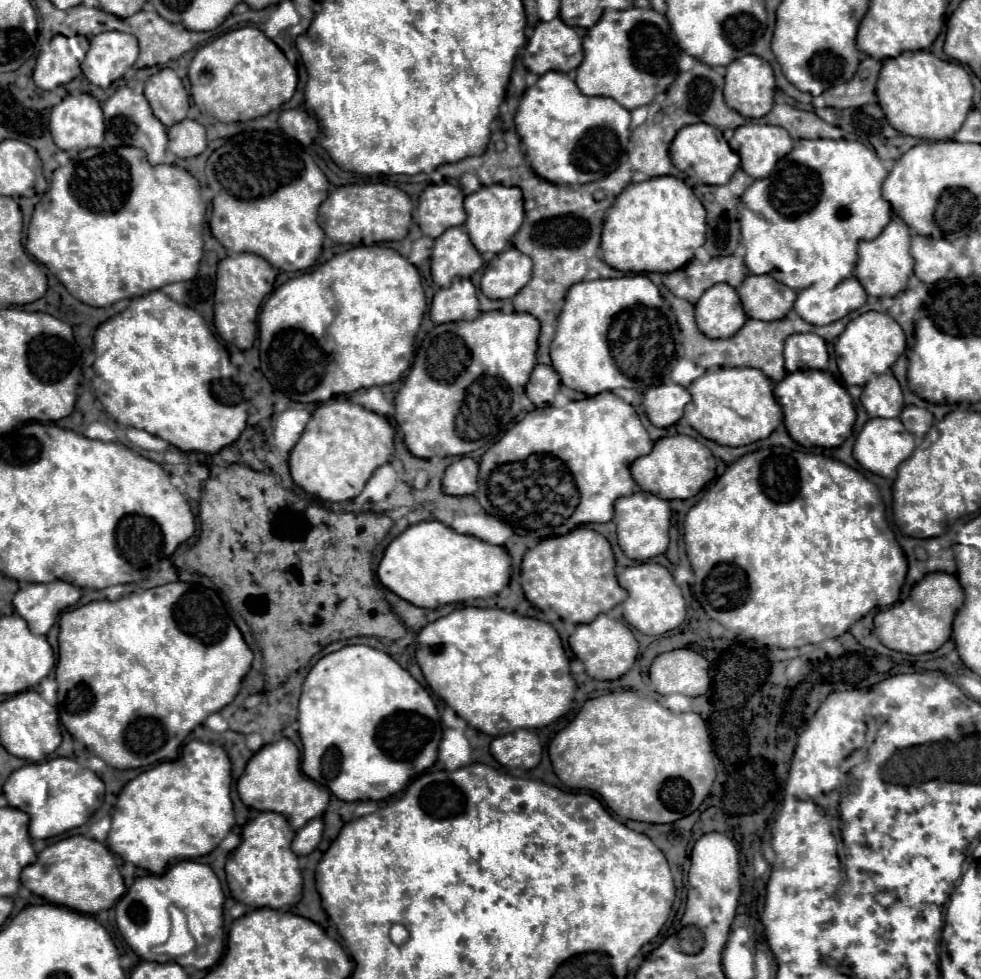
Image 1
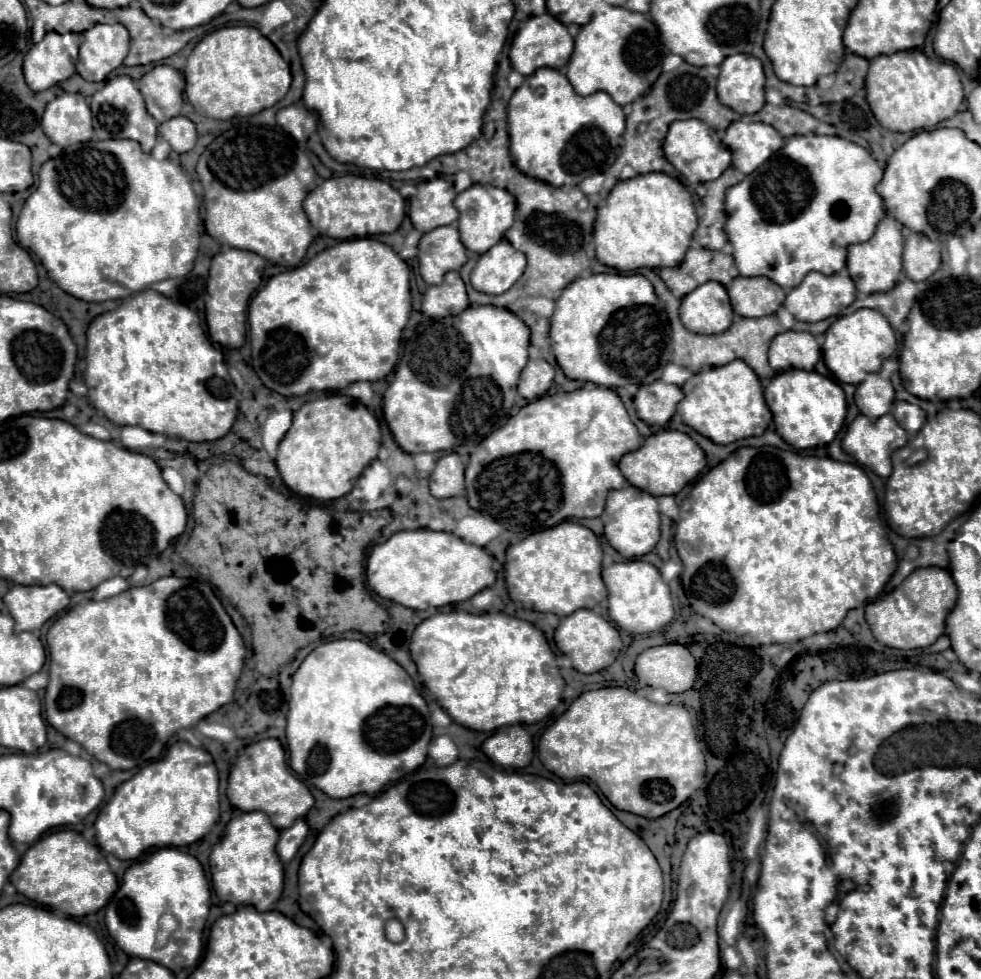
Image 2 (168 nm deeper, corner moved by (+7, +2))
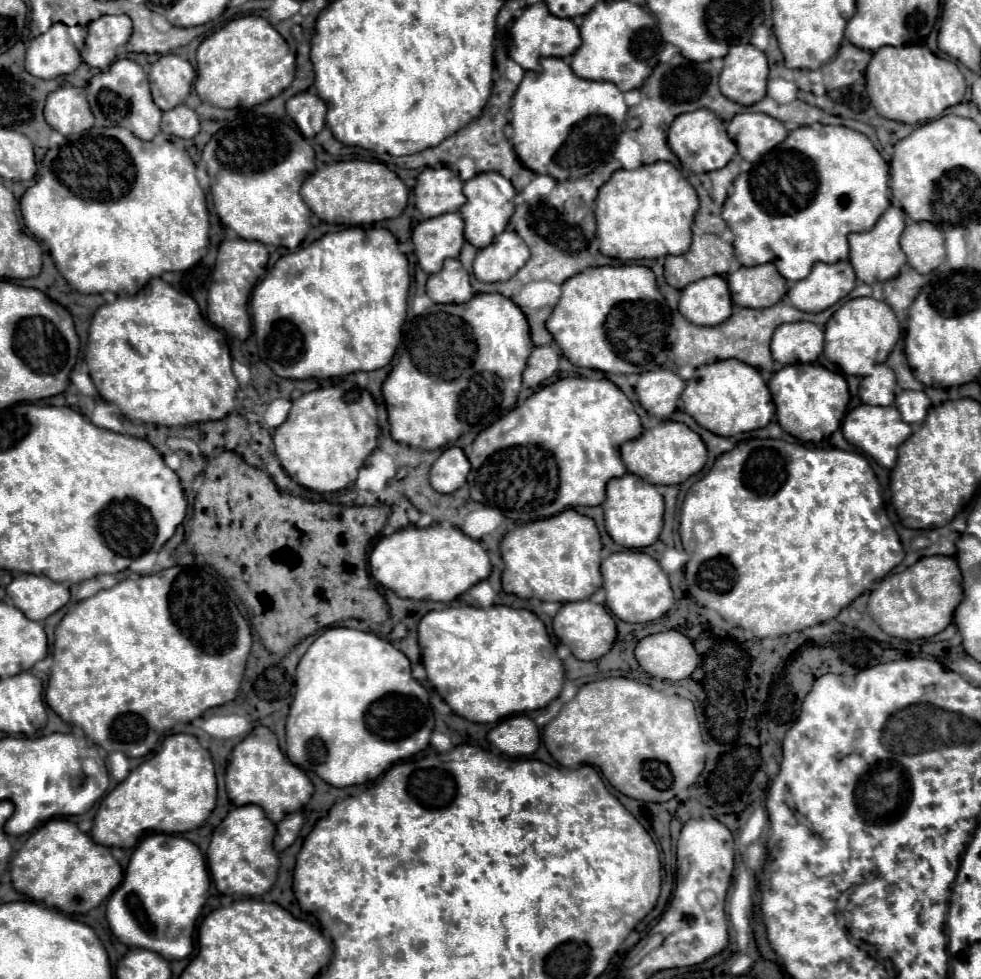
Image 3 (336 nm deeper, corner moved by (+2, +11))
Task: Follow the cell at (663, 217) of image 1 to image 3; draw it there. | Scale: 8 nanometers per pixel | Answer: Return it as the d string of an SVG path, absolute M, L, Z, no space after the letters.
M658 161L634 171L620 169L600 187L596 199L600 253L620 261L684 255L690 249L690 227L698 207L700 201L694 187L672 163Z

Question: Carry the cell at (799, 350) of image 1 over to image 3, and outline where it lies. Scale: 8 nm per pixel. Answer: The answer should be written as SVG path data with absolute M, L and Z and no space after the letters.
M784 323L774 331L770 349L780 365L814 363L824 349L824 329L814 323Z

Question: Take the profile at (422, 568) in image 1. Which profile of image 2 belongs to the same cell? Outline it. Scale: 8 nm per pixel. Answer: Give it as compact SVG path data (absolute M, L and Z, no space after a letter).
M405 530L395 532L387 542L375 544L367 558L367 584L381 598L395 600L413 610L427 610L429 606L441 608L447 604L469 600L473 594L489 588L495 582L495 572L491 568L491 554L475 544L467 544L461 538L449 532L433 532L433 530Z

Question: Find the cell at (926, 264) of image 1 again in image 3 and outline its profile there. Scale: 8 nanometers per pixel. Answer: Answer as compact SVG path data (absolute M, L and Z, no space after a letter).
M906 219L906 231L902 233L902 251L908 257L910 267L918 273L930 273L944 261L944 233L932 223L918 223Z

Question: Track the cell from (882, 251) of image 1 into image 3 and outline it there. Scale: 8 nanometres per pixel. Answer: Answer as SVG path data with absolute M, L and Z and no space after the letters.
M892 205L874 225L872 231L866 233L850 233L848 243L850 243L850 263L856 271L856 277L862 283L878 283L878 281L888 281L898 275L900 267L906 263L906 255L900 249L900 235L904 233L906 227L906 215L900 207Z

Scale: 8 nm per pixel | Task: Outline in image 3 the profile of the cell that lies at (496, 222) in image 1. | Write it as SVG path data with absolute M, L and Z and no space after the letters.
M478 173L476 177L472 177L470 181L464 183L464 195L466 195L466 203L460 209L460 215L466 223L464 237L468 243L472 243L478 249L488 247L492 243L492 239L506 229L506 225L514 213L516 189L500 173Z

